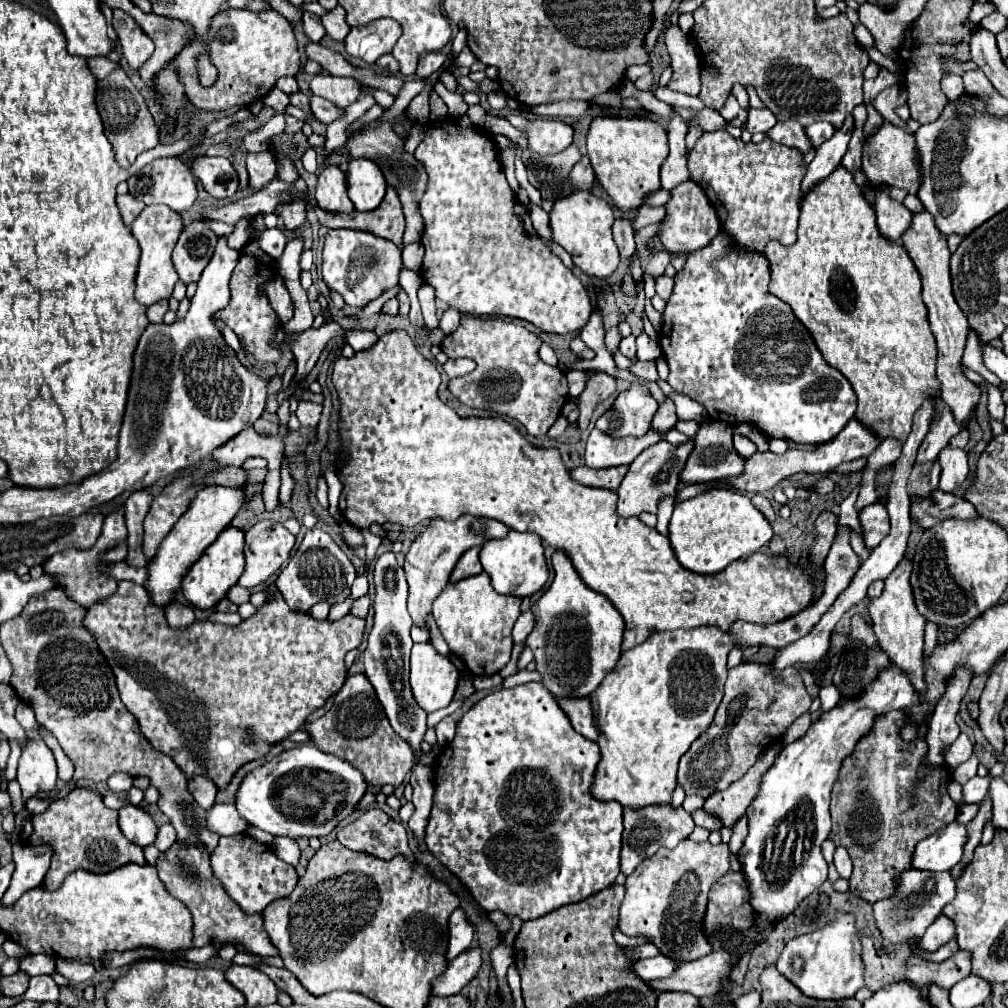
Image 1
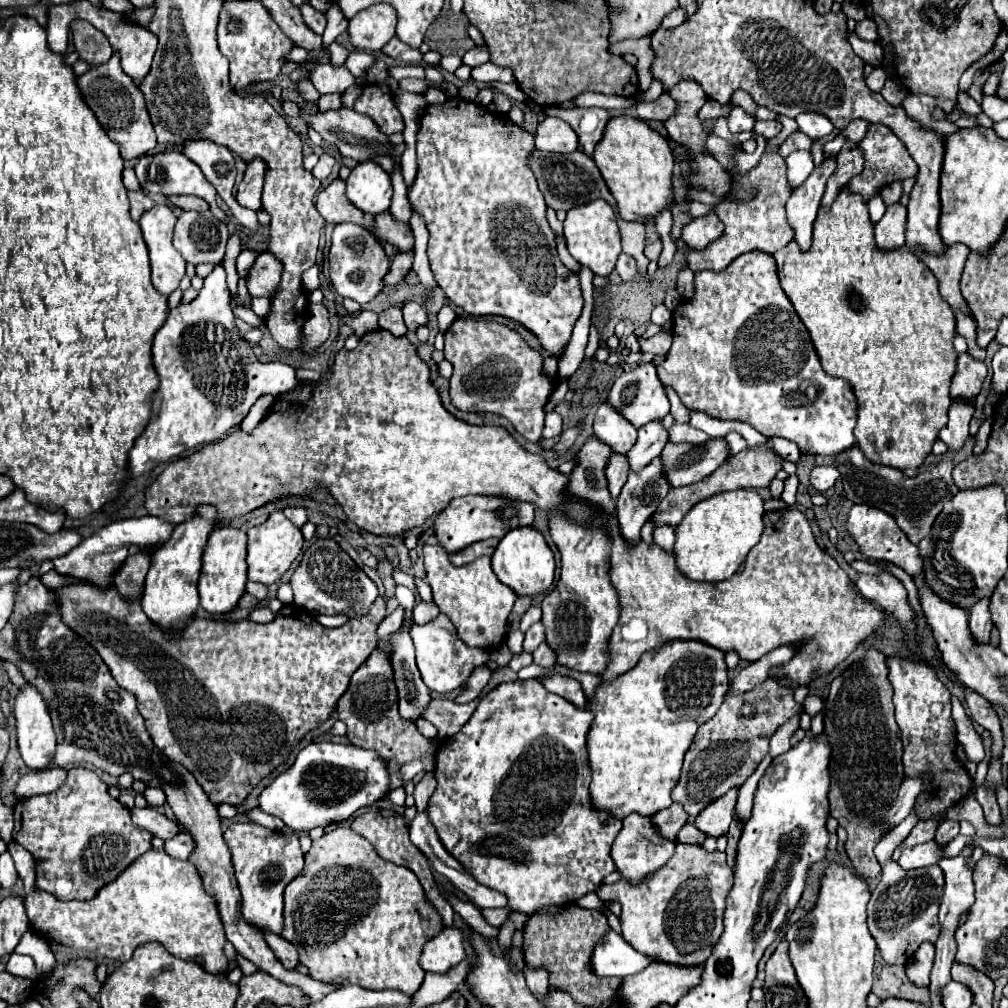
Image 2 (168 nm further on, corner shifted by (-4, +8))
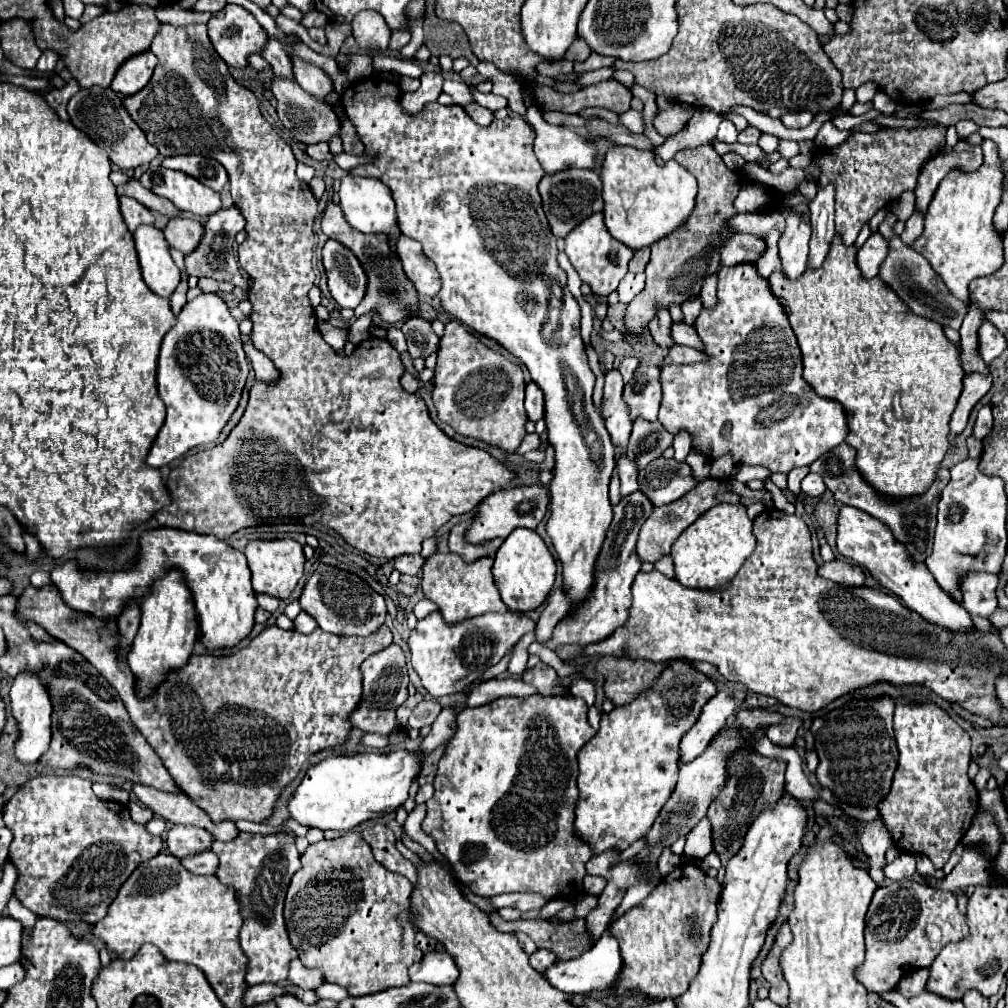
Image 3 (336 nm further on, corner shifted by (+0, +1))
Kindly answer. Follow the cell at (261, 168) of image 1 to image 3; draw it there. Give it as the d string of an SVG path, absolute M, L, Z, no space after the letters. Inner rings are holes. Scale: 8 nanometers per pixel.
M230 206L230 208L222 208L218 210L216 214L212 214L208 218L208 222L204 224L204 242L200 242L200 246L188 254L184 260L186 260L186 270L190 276L208 276L208 278L214 278L218 282L232 282L236 284L240 280L240 272L238 272L238 262L236 262L236 256L232 252L232 242L234 242L234 236L246 226L246 220L242 216L242 212L236 208L236 206Z

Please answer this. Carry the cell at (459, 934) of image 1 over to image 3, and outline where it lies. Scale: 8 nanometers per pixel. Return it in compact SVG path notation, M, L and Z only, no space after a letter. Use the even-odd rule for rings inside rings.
M432 950L424 954L424 958L410 966L410 980L412 982L428 982L434 986L452 986L458 978L458 966L452 956L442 950Z

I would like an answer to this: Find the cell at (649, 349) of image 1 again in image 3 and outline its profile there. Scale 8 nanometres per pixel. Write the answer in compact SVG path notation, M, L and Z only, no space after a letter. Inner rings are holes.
M612 368L606 372L606 382L604 382L604 398L602 398L602 406L600 406L600 414L604 418L606 430L612 438L612 444L626 450L628 440L630 440L630 432L632 432L632 422L628 418L628 406L624 406L622 400L622 374Z

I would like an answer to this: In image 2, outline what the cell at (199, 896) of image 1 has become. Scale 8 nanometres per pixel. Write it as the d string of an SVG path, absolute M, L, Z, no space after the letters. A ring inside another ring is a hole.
M268 933L268 935L264 935L264 939L266 939L266 943L268 943L268 947L274 951L274 955L278 957L278 961L286 967L286 969L296 969L298 967L298 951L296 951L296 947L292 945L292 943L288 943L286 939L282 939L282 937L278 937L278 935L274 935L274 933Z

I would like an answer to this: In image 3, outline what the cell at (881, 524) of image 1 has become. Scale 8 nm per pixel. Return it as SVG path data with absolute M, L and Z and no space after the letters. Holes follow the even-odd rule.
M842 506L840 518L838 518L838 552L844 558L852 560L854 564L866 568L884 588L888 588L898 598L902 598L902 602L910 610L920 614L926 622L936 624L944 630L952 630L954 634L976 630L964 606L958 602L952 602L952 598L948 598L948 594L944 594L940 586L936 586L936 580L932 578L926 564L916 562L904 550L904 544L896 542L888 526L884 526L878 518L872 518L870 514L856 510L852 506Z

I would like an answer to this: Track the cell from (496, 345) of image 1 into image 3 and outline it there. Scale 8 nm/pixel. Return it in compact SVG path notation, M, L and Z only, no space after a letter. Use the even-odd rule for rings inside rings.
M452 320L446 324L446 332L440 338L440 348L438 348L438 364L434 372L436 384L432 390L434 406L438 410L438 418L450 424L458 434L464 436L474 436L484 442L490 442L506 452L516 452L520 442L524 440L526 432L526 410L524 410L524 376L522 368L508 358L504 358L498 350L482 344L478 336L468 332L458 320Z

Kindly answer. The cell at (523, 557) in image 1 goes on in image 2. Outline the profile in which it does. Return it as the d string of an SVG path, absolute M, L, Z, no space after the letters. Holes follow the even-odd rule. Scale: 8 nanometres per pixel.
M518 527L508 531L508 535L504 535L500 545L496 547L496 553L492 555L492 571L494 569L498 581L510 587L516 595L536 597L540 593L546 593L554 583L556 561L552 549L534 527Z

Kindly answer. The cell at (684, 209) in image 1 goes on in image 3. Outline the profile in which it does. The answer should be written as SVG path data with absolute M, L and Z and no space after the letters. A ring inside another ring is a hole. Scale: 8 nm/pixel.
M730 234L718 246L722 266L736 266L740 262L756 262L764 254L764 242L752 234Z

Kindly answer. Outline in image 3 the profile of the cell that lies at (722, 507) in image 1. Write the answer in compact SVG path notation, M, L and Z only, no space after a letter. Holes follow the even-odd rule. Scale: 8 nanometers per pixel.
M742 502L718 504L718 506L710 508L708 512L704 512L694 524L690 524L688 530L684 530L680 534L680 538L672 544L670 556L674 560L676 580L686 588L722 588L738 574L738 570L744 566L746 558L754 552L754 546L756 546L756 536L752 534L752 520L746 514L746 506Z

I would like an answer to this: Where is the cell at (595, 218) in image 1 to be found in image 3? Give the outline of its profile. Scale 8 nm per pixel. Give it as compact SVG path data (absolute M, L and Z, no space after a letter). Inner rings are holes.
M602 212L588 216L584 222L580 222L580 226L576 226L576 230L572 230L564 238L564 252L570 258L572 266L576 268L580 280L586 282L592 288L592 292L598 296L608 296L612 290L618 288L620 280L628 272L628 262L634 254L632 250L628 250L628 246L624 246L622 242L616 242L616 238L612 238L608 230L604 230Z

